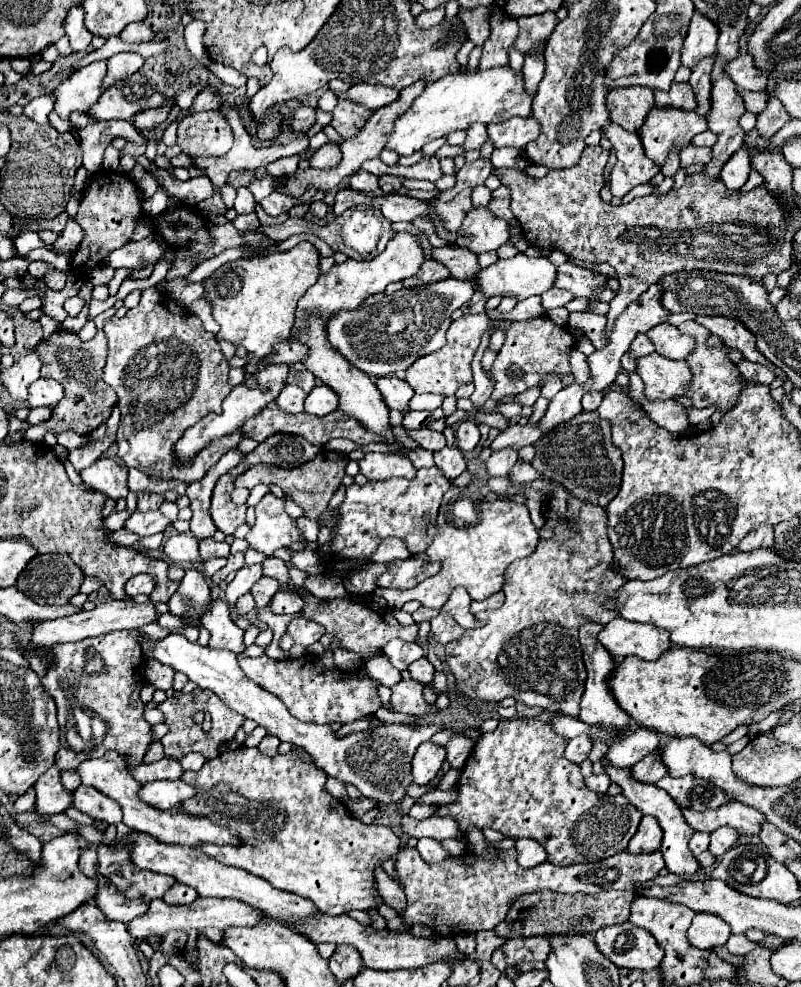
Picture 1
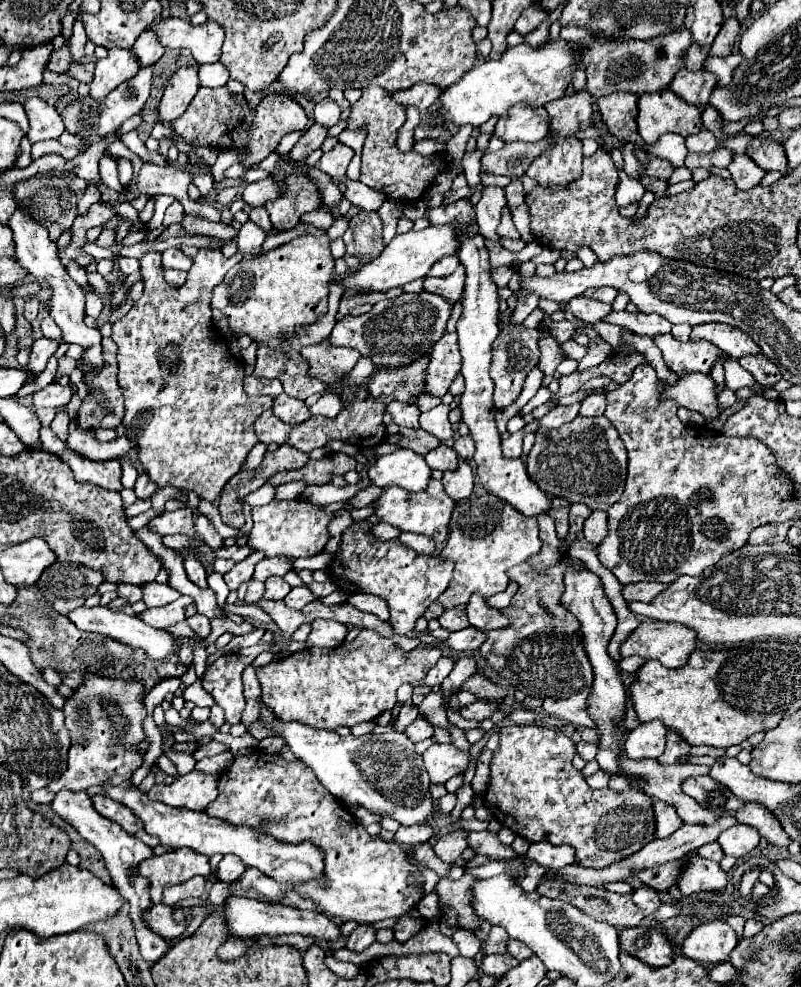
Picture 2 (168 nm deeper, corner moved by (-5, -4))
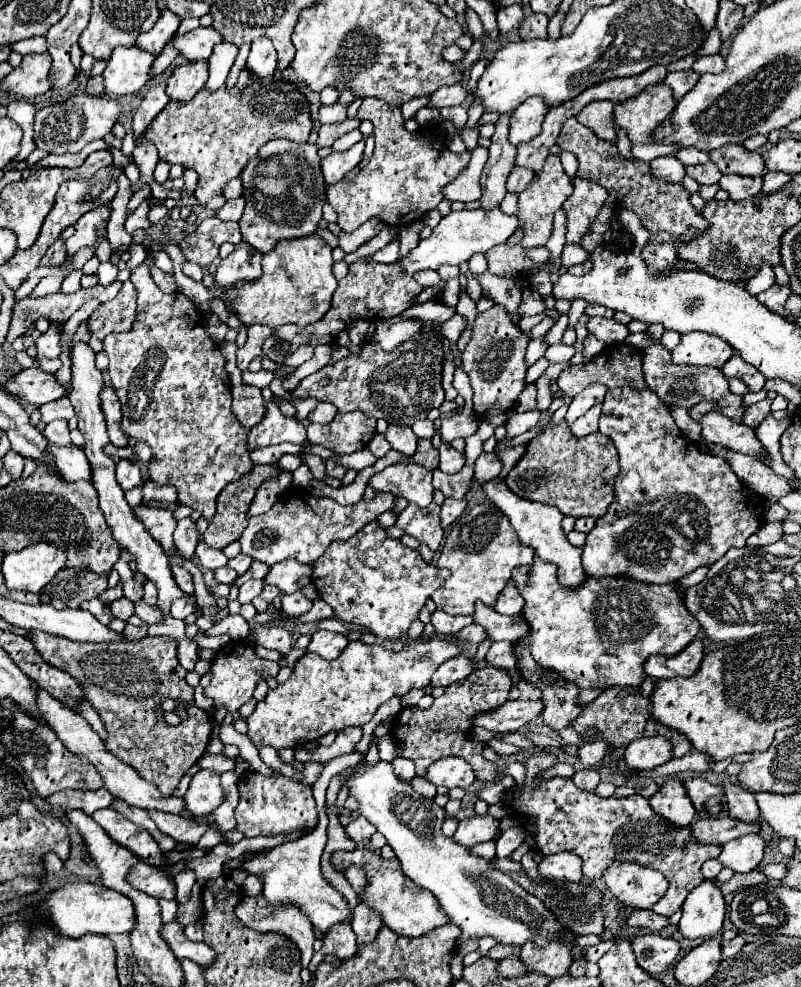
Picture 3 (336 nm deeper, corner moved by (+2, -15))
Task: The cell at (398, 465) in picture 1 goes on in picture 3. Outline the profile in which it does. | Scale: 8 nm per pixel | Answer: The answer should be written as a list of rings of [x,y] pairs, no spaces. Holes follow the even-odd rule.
[[[394,463],[380,473],[374,473],[368,485],[376,491],[390,493],[396,497],[404,497],[418,507],[426,507],[432,501],[432,471],[424,469],[422,465],[410,463]]]

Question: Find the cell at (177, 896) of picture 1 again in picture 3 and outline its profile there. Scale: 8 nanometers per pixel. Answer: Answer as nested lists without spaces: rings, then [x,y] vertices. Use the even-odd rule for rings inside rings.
[[[182,871],[176,875],[176,887],[178,887],[178,895],[176,895],[176,901],[178,903],[186,903],[190,899],[190,893],[192,893],[192,887],[196,883],[196,877],[192,871]]]

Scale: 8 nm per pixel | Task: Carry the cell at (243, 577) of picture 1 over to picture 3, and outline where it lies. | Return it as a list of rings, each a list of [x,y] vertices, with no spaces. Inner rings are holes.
[[[288,559],[272,565],[268,575],[264,577],[264,583],[276,585],[282,593],[296,593],[298,589],[310,583],[310,573],[310,565],[302,565],[296,559]]]

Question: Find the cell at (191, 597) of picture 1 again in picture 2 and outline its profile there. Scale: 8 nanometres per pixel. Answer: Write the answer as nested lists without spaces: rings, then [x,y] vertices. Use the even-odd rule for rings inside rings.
[[[193,556],[185,558],[185,570],[193,584],[197,584],[199,588],[207,588],[207,574],[205,574],[203,564],[197,558],[193,558]]]

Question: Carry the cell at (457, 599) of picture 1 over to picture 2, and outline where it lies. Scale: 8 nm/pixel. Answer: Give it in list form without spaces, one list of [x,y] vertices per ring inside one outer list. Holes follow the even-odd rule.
[[[479,594],[471,596],[469,604],[467,604],[467,614],[469,614],[469,622],[471,626],[479,628],[479,630],[495,630],[495,628],[507,628],[511,622],[505,614],[501,614],[501,610],[491,608],[487,604],[485,598],[481,598]]]

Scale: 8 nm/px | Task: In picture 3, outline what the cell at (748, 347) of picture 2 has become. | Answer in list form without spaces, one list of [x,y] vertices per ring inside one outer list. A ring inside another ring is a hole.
[[[700,331],[682,335],[680,345],[672,349],[672,361],[686,365],[722,367],[732,355],[734,351],[724,343],[724,339],[716,339],[716,335],[704,335]]]

